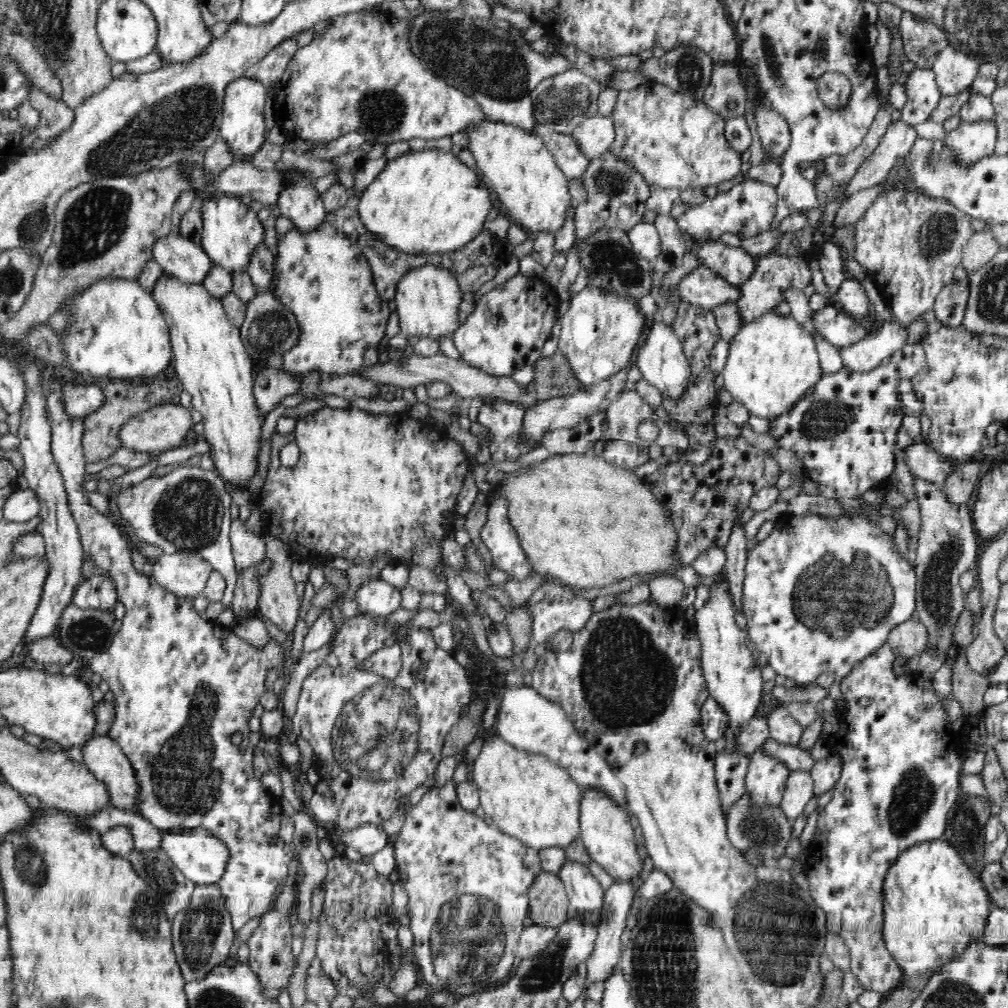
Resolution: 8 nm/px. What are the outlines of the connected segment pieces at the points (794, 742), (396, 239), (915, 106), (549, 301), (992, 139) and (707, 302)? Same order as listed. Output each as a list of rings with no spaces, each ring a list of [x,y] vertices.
[[[778,706],[768,714],[770,735],[774,743],[798,747],[802,740],[804,726],[801,726],[789,713],[786,706]]]
[[[422,150],[397,156],[365,187],[352,203],[358,210],[362,225],[384,245],[402,254],[438,254],[454,252],[485,232],[492,200],[482,175],[472,170],[455,154],[446,150]]]
[[[915,68],[904,85],[907,101],[901,108],[901,119],[911,125],[929,120],[942,98],[933,69]]]
[[[519,272],[507,282],[497,284],[495,288],[482,295],[454,336],[454,344],[461,357],[470,365],[496,376],[510,376],[516,370],[534,366],[542,356],[544,343],[550,340],[556,311],[560,304],[557,291],[540,277],[528,277]]]
[[[1002,118],[961,120],[958,126],[944,138],[956,151],[962,165],[975,163],[986,155],[992,155],[998,142],[998,122]]]
[[[703,265],[684,276],[678,287],[683,302],[698,305],[704,310],[712,310],[724,304],[738,305],[742,298],[740,286],[727,282],[715,270]]]

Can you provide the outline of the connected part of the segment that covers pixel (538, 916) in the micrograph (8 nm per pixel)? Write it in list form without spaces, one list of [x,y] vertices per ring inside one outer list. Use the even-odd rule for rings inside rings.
[[[542,870],[530,886],[528,896],[533,924],[557,929],[568,920],[569,898],[558,874]]]

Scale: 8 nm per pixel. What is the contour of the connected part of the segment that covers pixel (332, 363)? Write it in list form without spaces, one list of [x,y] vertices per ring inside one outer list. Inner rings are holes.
[[[326,222],[318,231],[306,235],[296,228],[278,235],[278,246],[274,250],[277,264],[271,292],[296,315],[298,323],[302,325],[300,343],[283,354],[283,371],[300,378],[301,382],[312,372],[318,372],[321,378],[338,378],[368,370],[379,362],[379,346],[391,313],[388,301],[378,294],[371,267],[362,249]]]

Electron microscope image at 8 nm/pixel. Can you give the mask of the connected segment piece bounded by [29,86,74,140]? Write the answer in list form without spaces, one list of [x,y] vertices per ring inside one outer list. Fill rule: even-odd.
[[[36,86],[32,90],[32,94],[30,94],[29,102],[40,113],[37,134],[41,139],[58,137],[74,124],[74,109],[71,109],[63,100],[48,98]]]

